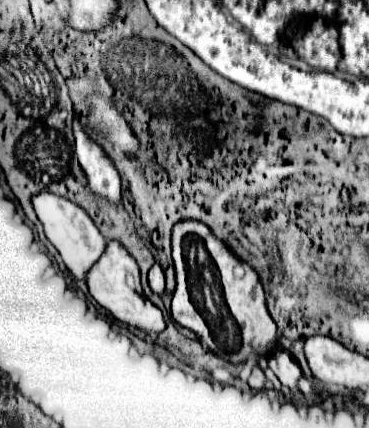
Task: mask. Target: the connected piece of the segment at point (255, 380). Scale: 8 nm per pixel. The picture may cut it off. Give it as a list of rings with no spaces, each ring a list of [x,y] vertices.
[[[254,367],[252,369],[252,375],[250,375],[250,379],[248,379],[248,385],[252,387],[252,389],[256,389],[256,391],[260,391],[260,389],[266,389],[266,383],[268,383],[268,377],[266,377],[266,373],[262,371],[262,367]]]

